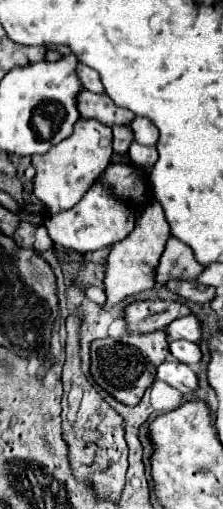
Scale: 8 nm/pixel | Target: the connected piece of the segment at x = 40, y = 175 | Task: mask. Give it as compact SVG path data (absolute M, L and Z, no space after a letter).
M77 120L71 136L55 144L47 154L31 156L31 166L37 170L33 176L33 194L43 202L45 214L51 216L55 212L63 212L73 208L81 196L95 184L99 172L109 166L113 148L111 148L111 128L97 120Z

